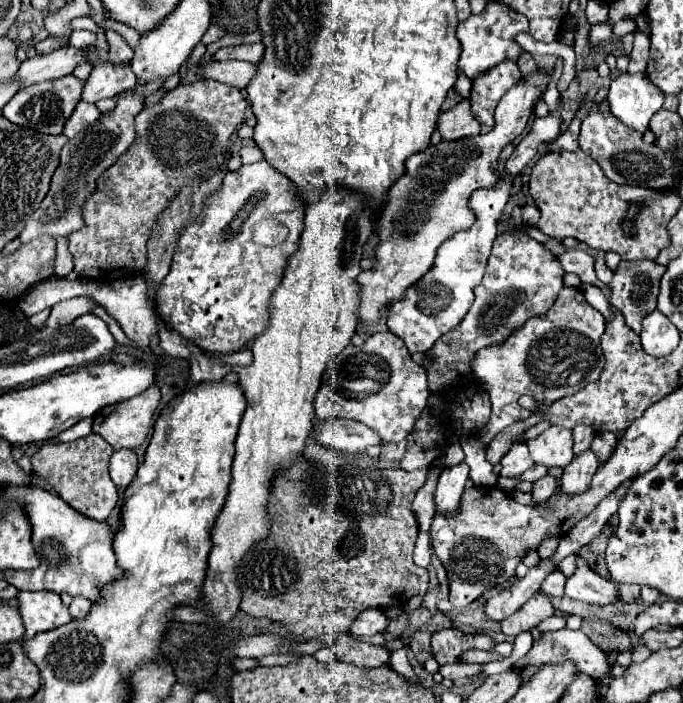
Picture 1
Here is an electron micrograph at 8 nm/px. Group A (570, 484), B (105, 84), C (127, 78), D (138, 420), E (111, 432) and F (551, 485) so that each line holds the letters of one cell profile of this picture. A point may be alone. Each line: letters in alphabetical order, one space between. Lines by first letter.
A
B C
D E
F

